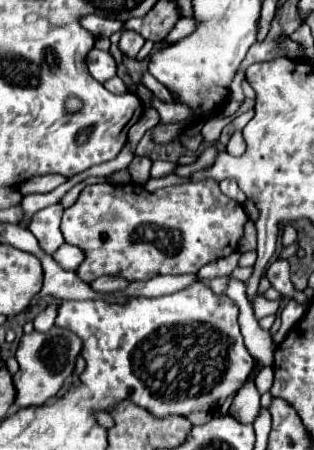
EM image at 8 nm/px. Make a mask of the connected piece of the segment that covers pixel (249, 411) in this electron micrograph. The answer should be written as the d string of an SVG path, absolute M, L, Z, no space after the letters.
M256 365L252 367L252 373L250 373L248 381L246 381L244 387L236 393L236 397L232 399L232 405L230 405L230 409L228 409L228 413L230 413L236 421L240 421L240 423L244 423L244 425L252 425L252 423L256 421L258 413L260 413L260 393L256 391L254 381L252 381L254 371L256 371Z

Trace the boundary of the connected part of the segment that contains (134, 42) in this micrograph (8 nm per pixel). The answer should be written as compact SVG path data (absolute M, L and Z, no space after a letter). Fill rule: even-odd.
M122 31L122 37L120 37L120 51L130 57L130 59L136 59L136 53L142 49L144 45L144 39L138 37L138 33L128 33L128 31Z

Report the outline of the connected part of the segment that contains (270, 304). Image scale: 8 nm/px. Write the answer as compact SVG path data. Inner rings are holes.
M258 295L256 303L254 303L254 315L258 315L260 319L266 317L266 315L274 315L274 313L278 313L280 304L280 300L268 301L268 299L264 299L262 295Z

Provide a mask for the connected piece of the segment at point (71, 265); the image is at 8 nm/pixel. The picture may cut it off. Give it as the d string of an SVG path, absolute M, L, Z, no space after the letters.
M64 243L52 257L54 257L54 261L56 261L60 267L64 267L66 271L74 271L74 269L82 263L82 249Z

